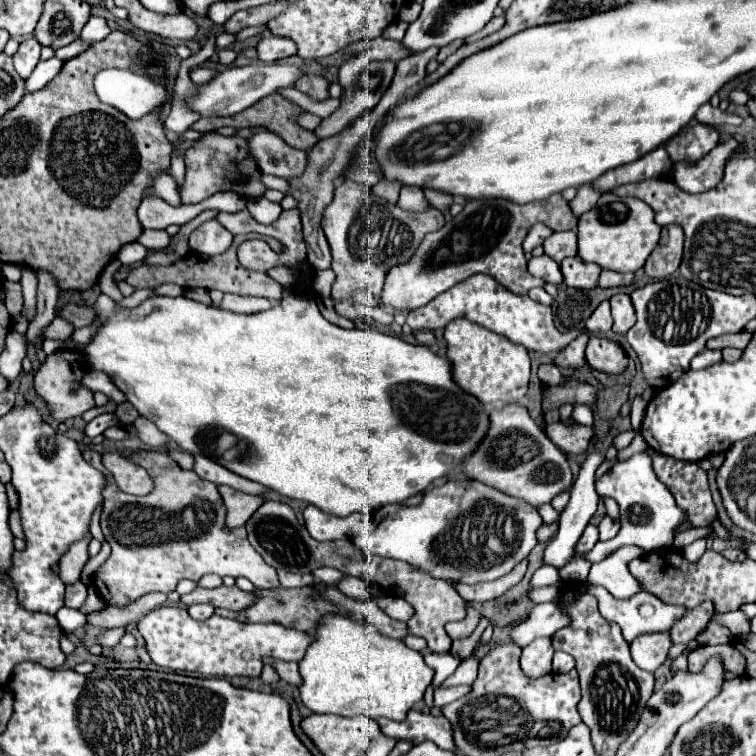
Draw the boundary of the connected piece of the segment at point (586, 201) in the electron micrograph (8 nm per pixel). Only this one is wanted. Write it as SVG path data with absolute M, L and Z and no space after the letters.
M592 183L588 185L582 185L580 189L578 189L578 195L570 201L570 207L572 207L572 213L576 215L576 217L580 217L584 211L588 211L588 209L592 209L592 205L602 197L604 193L602 191L596 191L594 187L592 187Z

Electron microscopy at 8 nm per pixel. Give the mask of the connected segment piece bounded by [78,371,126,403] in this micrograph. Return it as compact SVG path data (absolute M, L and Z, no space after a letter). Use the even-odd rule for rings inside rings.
M88 371L78 385L80 385L80 387L86 387L86 389L90 389L90 391L102 391L104 395L108 395L108 397L110 397L112 401L116 401L116 403L126 401L124 395L122 395L122 391L118 391L118 389L112 385L112 381L110 381L104 373L100 373L100 371Z

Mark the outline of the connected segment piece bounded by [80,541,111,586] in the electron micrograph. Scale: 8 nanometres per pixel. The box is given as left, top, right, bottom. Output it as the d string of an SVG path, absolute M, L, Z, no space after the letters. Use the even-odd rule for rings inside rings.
M104 541L102 543L100 552L96 556L90 558L82 569L80 580L84 585L89 586L93 575L96 573L98 568L108 559L110 553L110 545L107 541Z

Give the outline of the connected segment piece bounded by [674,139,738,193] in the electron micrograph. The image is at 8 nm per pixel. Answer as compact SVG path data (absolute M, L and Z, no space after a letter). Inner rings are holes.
M728 139L726 143L716 145L704 159L692 163L692 167L674 163L674 181L688 193L702 193L716 187L724 175L724 163L736 147L738 141Z

